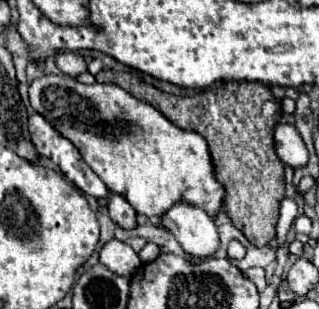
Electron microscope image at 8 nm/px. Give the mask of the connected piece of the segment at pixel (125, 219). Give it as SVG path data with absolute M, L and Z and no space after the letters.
M110 194L108 212L110 212L110 218L118 226L122 226L122 228L134 228L136 226L136 210L128 204L128 200L124 196Z

